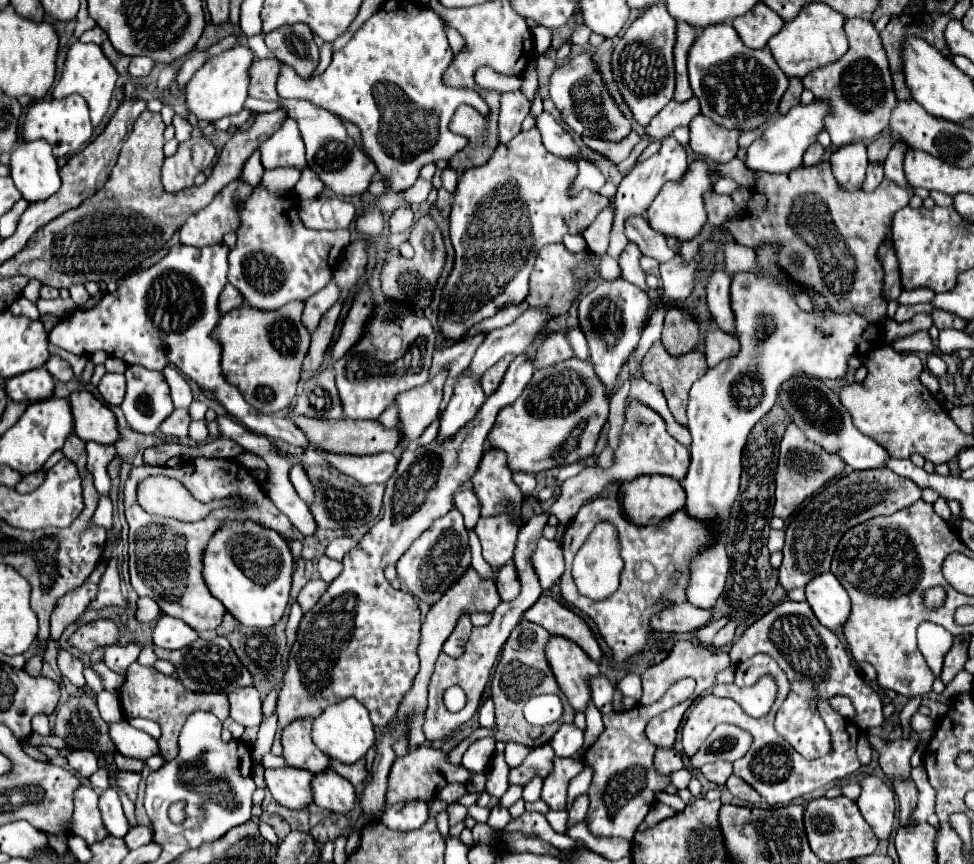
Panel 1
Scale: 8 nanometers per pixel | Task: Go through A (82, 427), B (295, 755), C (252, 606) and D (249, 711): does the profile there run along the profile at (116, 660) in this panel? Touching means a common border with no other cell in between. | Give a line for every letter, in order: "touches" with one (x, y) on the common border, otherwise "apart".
A: apart
B: apart
C: apart
D: apart

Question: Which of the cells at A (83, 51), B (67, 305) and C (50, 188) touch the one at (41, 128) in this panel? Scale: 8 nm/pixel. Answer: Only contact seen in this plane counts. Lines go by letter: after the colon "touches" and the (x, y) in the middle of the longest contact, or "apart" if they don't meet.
A: touches (86, 104)
B: apart
C: touches (46, 141)

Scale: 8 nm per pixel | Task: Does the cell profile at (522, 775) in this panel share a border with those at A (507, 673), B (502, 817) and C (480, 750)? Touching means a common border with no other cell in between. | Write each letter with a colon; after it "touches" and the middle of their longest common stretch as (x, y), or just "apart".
A: touches (540, 746)
B: apart
C: apart

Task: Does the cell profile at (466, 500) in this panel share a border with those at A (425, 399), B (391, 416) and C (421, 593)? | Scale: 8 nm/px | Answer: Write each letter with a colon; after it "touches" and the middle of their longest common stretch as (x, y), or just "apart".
A: apart
B: apart
C: touches (462, 517)

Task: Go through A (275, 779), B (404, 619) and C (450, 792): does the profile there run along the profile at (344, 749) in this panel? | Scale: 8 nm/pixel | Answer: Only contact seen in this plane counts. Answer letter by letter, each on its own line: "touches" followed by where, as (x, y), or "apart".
A: apart
B: touches (346, 698)
C: apart

